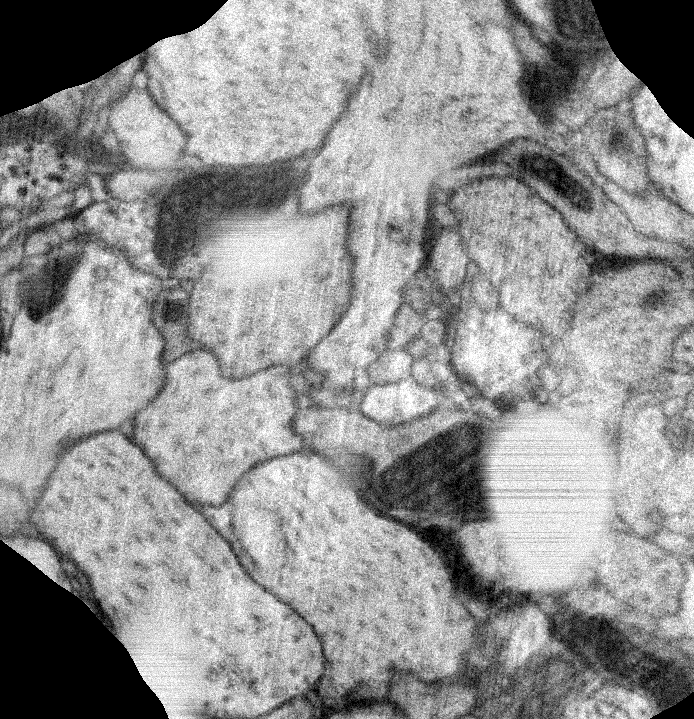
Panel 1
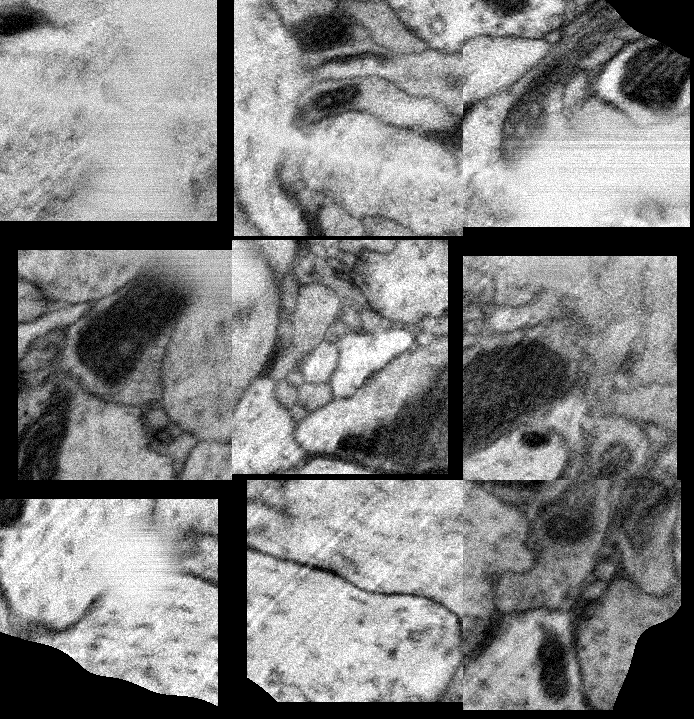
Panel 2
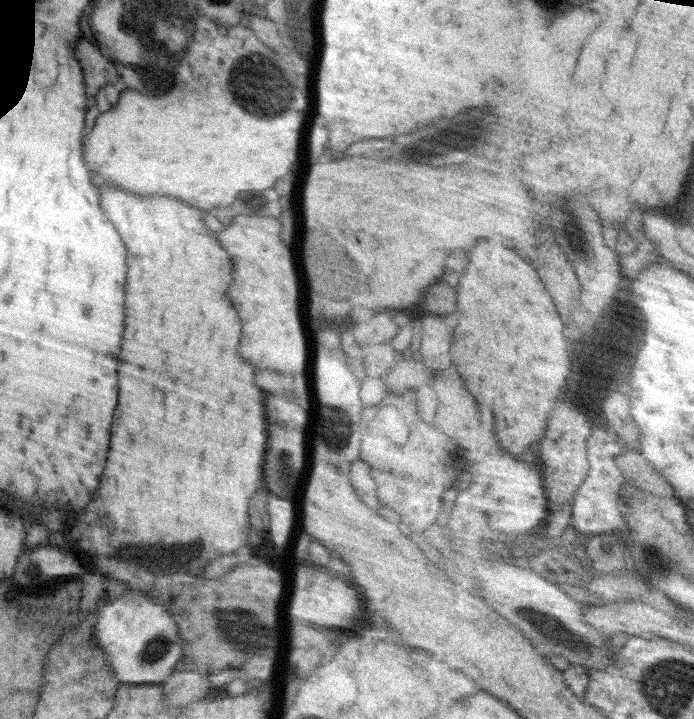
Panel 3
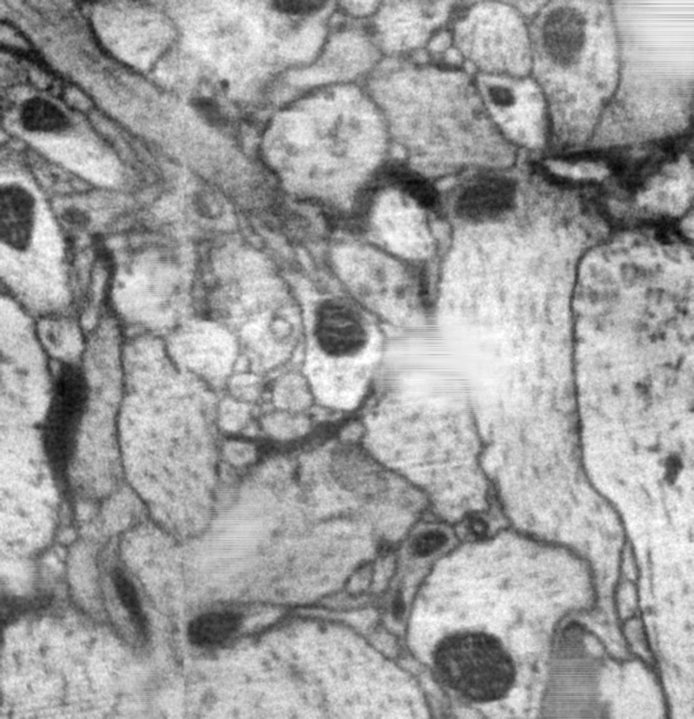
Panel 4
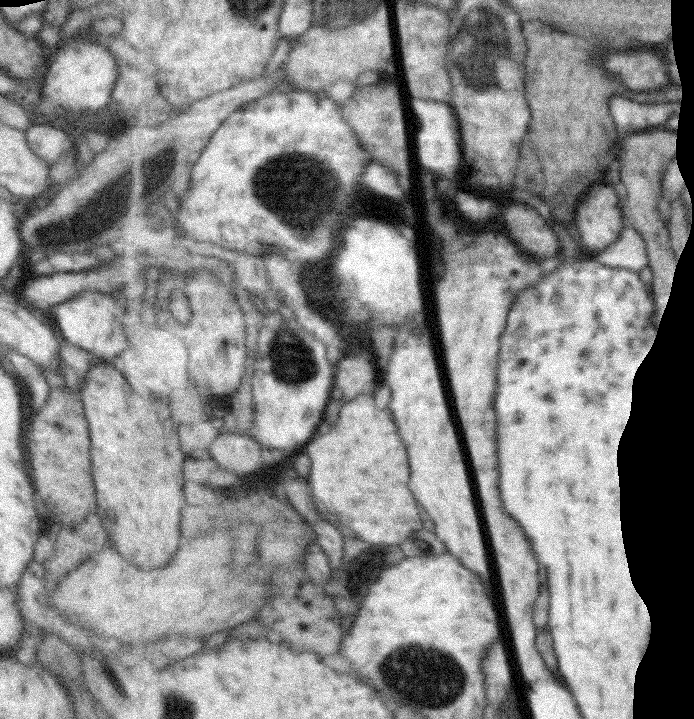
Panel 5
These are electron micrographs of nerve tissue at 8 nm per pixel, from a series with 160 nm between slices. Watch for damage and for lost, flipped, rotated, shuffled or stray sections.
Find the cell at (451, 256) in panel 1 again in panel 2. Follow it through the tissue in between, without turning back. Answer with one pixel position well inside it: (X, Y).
(337, 230)

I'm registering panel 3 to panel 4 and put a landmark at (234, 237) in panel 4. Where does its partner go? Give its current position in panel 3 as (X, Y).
(416, 526)

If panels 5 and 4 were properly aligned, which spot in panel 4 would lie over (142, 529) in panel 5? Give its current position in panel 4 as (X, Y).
(179, 513)

